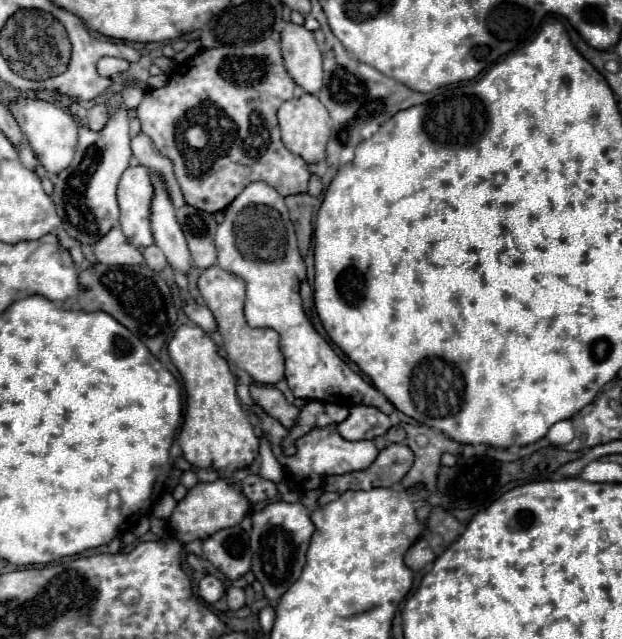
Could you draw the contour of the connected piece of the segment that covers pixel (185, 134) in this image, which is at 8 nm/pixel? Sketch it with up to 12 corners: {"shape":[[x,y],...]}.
{"shape":[[279,32],[181,62],[137,106],[185,202],[307,192]]}

